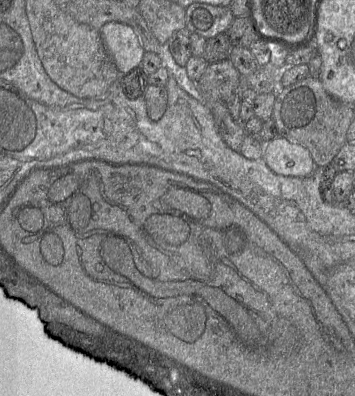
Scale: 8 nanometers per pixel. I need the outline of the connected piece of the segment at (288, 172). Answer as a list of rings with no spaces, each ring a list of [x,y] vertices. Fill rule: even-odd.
[[[279,136],[263,145],[262,158],[274,173],[285,176],[309,176],[316,167],[305,147]]]

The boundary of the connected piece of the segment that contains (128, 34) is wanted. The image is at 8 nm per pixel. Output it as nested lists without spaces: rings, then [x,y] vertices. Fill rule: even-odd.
[[[109,21],[101,27],[100,35],[108,54],[121,73],[139,66],[145,50],[130,25]]]

